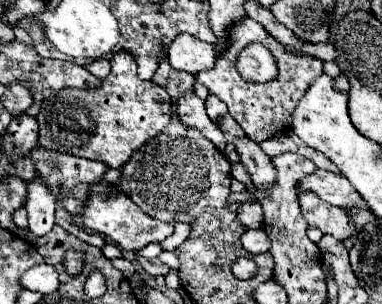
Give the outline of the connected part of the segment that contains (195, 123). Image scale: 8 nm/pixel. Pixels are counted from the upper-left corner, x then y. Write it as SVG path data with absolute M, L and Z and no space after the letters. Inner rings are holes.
M183 94L177 100L177 114L181 118L181 122L185 126L193 126L195 130L201 130L203 136L213 142L213 146L221 152L225 152L227 148L227 138L223 136L223 132L219 128L213 126L211 118L205 114L205 102L201 98L197 98L195 94Z

